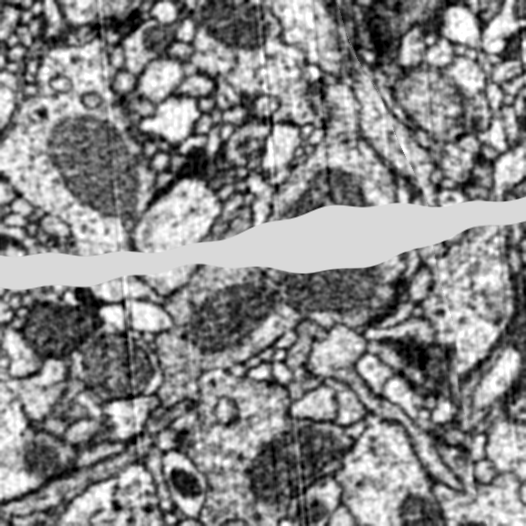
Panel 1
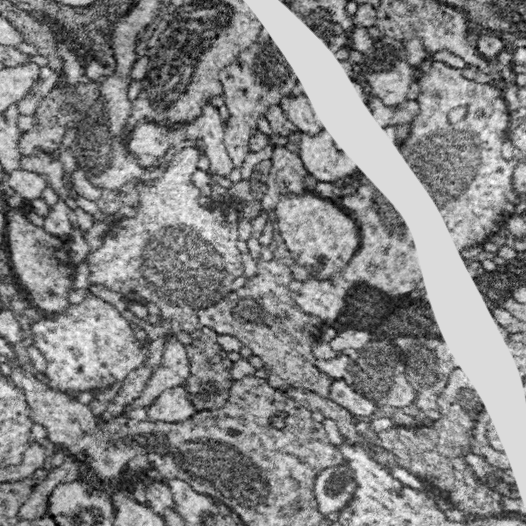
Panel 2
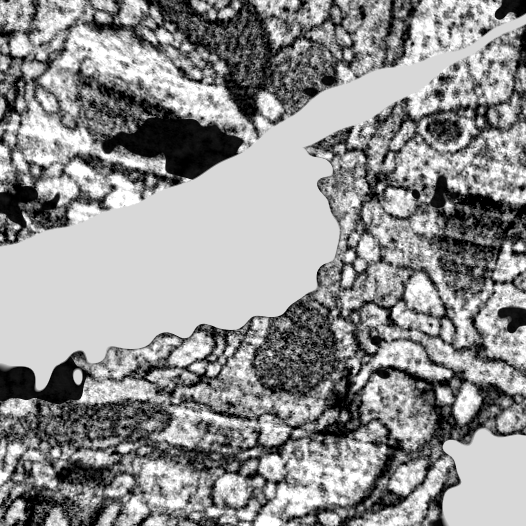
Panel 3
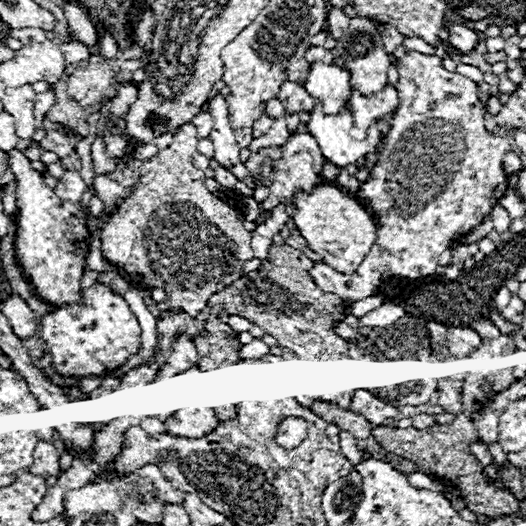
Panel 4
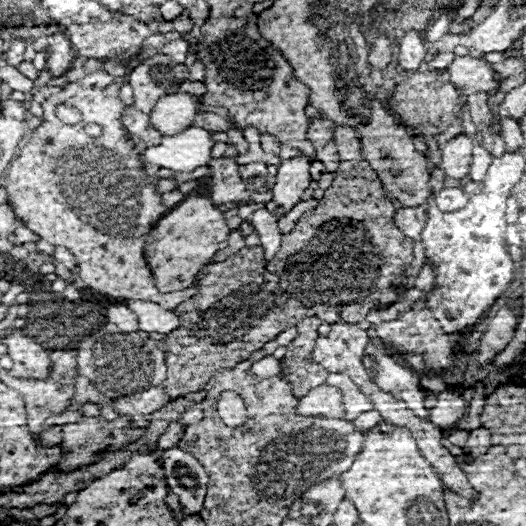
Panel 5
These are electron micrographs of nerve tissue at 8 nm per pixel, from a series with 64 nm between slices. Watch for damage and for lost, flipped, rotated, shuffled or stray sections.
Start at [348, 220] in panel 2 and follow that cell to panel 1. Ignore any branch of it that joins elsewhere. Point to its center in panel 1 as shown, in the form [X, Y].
[175, 225]

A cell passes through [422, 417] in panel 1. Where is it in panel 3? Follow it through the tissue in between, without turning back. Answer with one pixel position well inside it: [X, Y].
[408, 354]

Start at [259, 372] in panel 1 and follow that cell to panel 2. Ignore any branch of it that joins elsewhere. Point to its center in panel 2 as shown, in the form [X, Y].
[243, 368]

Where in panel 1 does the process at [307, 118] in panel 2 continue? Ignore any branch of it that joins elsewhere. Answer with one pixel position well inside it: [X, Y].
[159, 79]

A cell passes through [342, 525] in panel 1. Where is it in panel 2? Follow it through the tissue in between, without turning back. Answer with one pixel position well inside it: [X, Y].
[159, 496]

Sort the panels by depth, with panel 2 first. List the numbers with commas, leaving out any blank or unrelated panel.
2, 4, 3, 5, 1

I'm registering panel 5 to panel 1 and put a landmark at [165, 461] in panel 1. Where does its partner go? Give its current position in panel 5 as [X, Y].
[167, 456]

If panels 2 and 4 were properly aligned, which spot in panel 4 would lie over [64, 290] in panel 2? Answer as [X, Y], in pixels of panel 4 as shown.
[72, 271]

